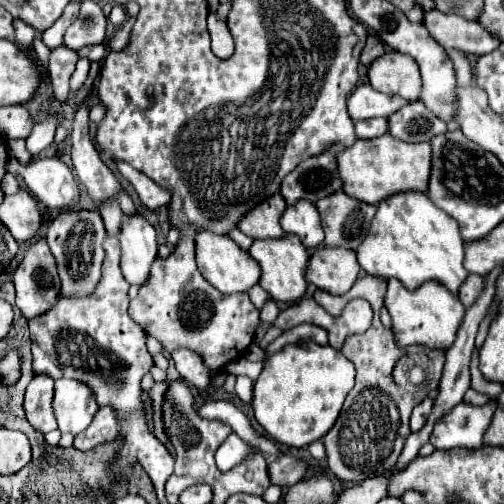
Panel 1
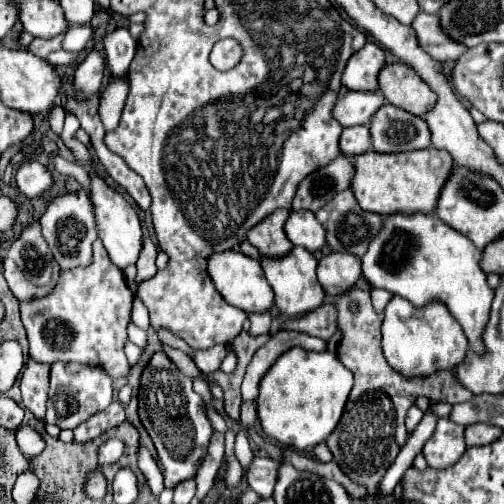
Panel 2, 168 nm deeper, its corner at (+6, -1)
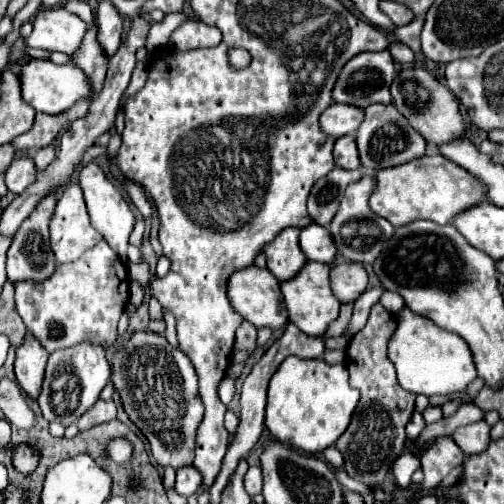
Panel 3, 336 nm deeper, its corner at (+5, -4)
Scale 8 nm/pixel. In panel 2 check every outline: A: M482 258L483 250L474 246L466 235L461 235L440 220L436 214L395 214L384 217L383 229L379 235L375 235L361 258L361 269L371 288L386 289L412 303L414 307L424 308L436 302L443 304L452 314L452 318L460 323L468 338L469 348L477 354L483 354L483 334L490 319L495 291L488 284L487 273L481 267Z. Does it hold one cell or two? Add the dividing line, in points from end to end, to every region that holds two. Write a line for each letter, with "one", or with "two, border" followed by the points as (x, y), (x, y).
A: one

